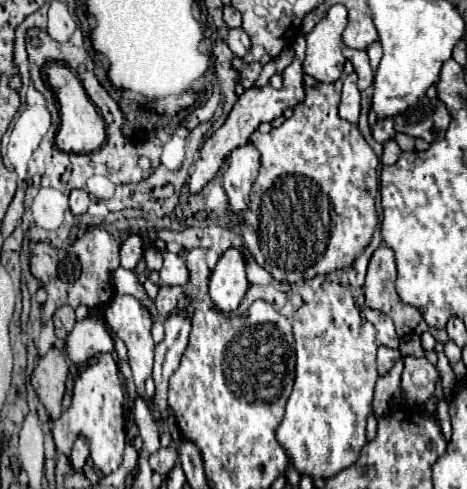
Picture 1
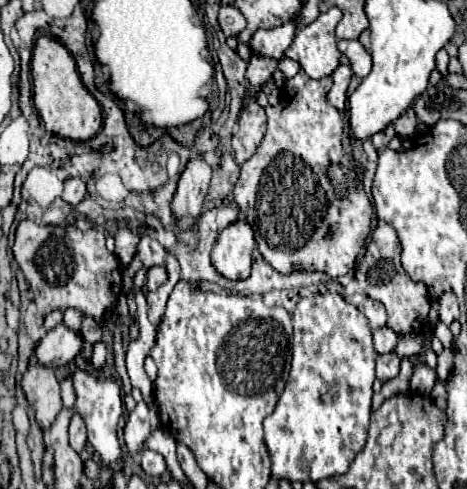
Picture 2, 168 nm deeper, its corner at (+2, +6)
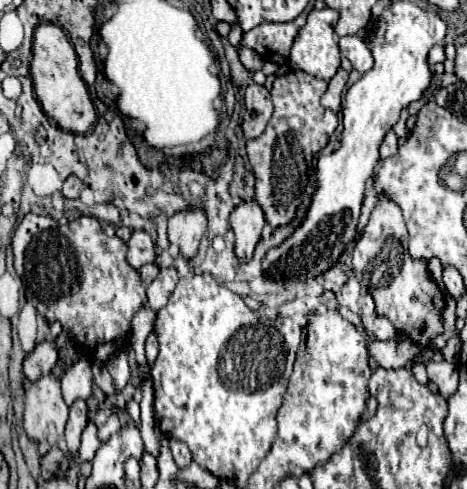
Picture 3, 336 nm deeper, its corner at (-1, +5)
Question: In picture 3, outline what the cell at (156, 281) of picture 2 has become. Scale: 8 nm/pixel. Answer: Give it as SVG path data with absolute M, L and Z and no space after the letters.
M148 264L148 266L142 266L142 268L140 268L140 278L142 278L142 282L148 286L148 284L152 284L152 282L156 280L158 272L160 272L160 268L158 268L156 264Z

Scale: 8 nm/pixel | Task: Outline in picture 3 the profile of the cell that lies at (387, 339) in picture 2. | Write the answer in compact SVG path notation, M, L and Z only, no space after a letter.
M376 318L372 326L372 334L378 340L394 340L396 338L396 328L386 320L386 318Z

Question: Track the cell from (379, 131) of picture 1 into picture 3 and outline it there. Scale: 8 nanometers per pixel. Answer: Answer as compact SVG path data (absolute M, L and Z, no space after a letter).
M390 130L390 132L386 134L382 146L380 146L380 158L388 158L388 156L396 154L396 142L398 142L398 138L396 138L394 130Z

